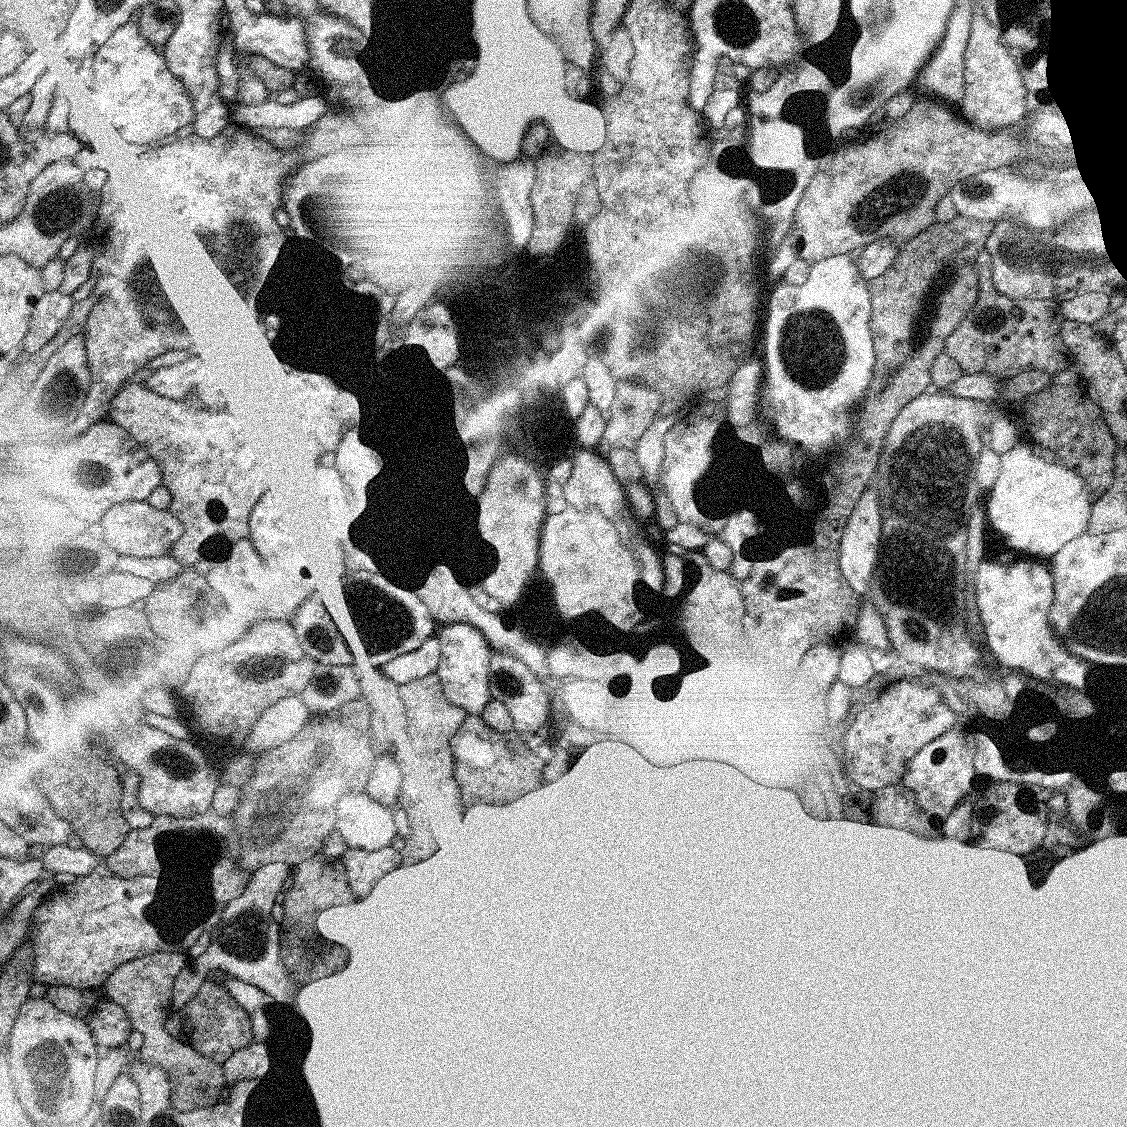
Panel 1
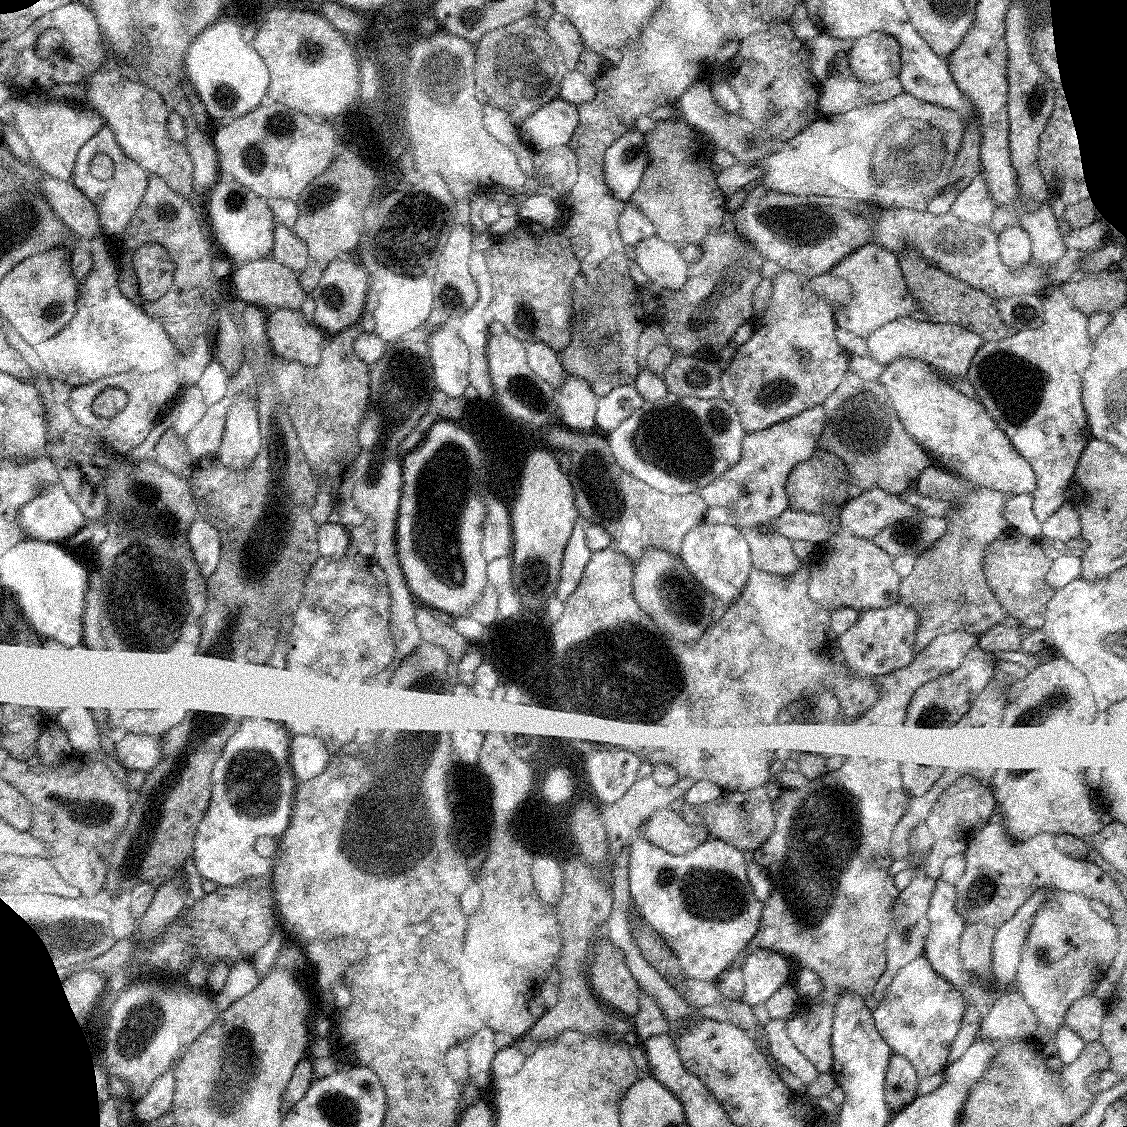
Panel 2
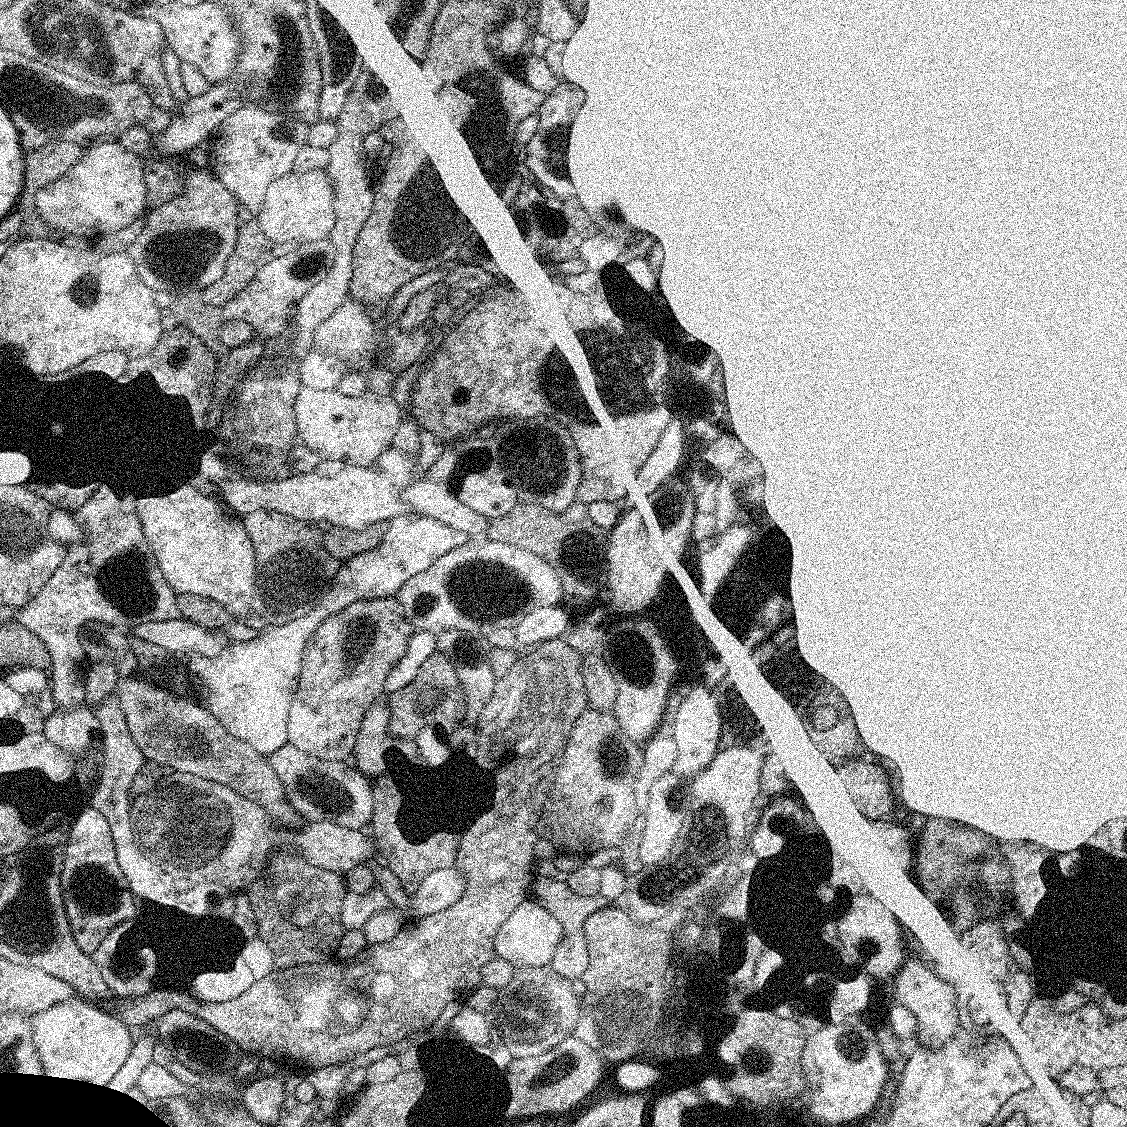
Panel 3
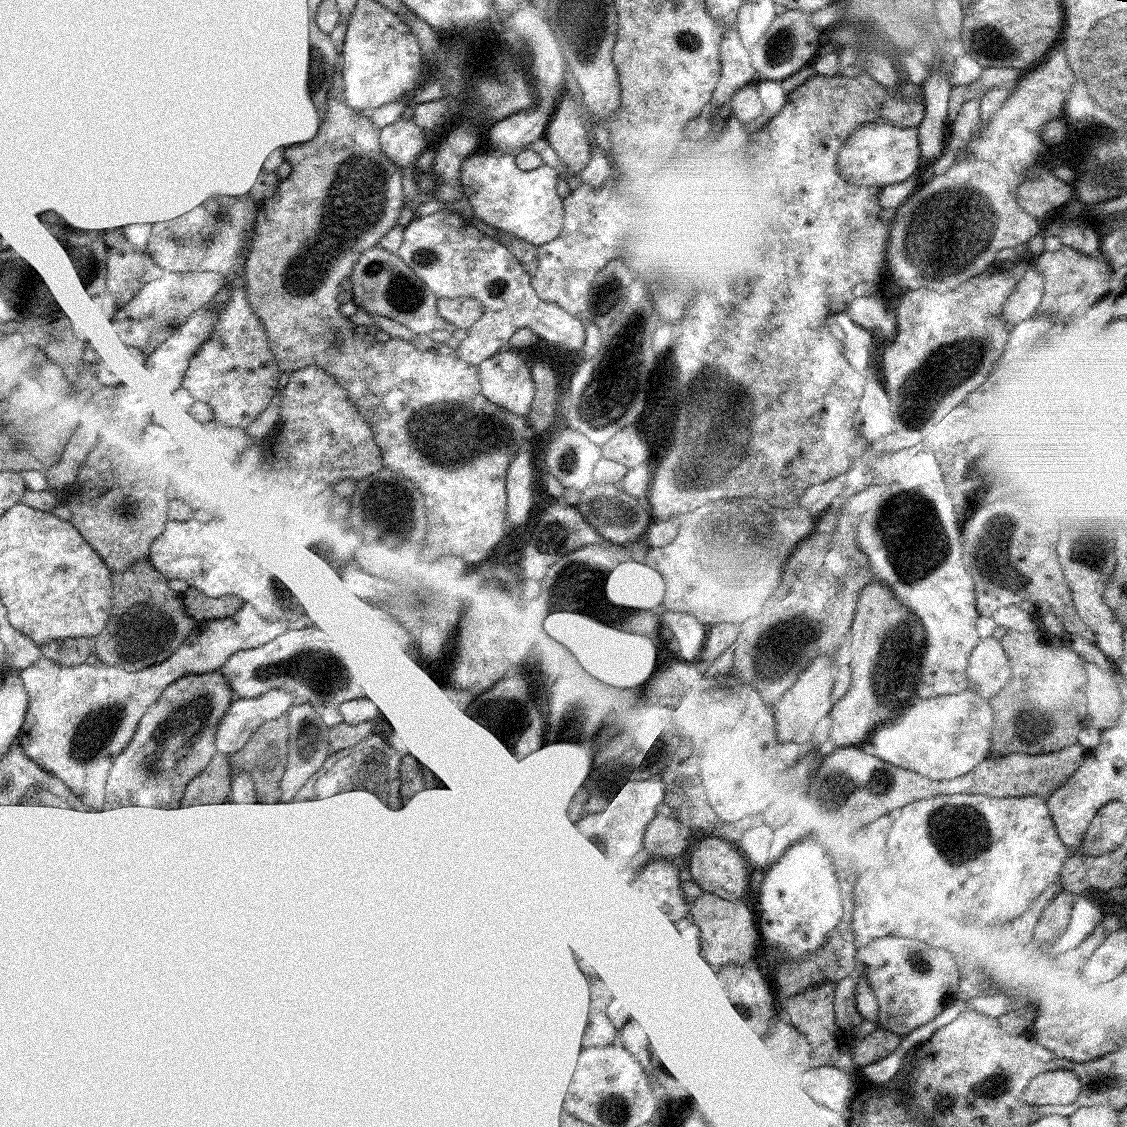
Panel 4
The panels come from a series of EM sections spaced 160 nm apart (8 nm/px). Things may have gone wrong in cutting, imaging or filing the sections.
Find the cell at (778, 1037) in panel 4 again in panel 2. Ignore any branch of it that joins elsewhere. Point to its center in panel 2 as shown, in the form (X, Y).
(137, 114)

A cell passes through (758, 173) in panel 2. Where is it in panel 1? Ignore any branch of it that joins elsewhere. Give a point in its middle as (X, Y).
(145, 987)

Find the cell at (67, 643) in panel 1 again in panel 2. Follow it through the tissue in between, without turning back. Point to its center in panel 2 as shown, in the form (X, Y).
(947, 586)

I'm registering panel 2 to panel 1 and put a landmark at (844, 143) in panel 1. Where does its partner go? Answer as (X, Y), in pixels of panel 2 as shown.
(234, 980)

